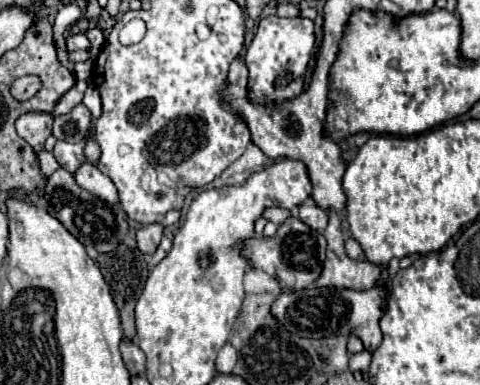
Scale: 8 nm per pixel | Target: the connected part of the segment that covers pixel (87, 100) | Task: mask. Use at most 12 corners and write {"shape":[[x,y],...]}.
{"shape":[[87,87],[83,105],[91,111],[93,119],[101,115],[99,91]]}

